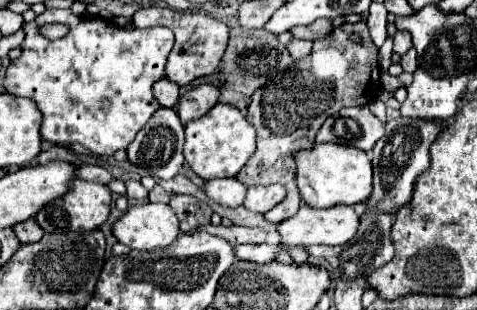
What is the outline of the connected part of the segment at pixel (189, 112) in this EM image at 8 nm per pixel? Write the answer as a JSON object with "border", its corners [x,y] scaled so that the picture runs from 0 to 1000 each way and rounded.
{"border":[[[421,271],[409,277],[400,290],[392,290],[379,323],[375,323],[375,381],[384,400],[392,400],[396,387],[413,387],[421,381],[430,361],[438,361],[459,316],[459,284],[447,271]]]}

